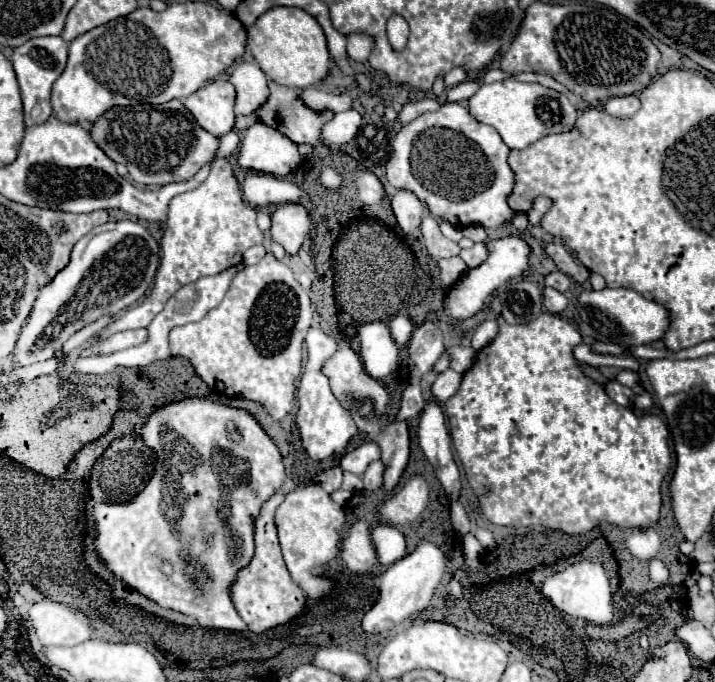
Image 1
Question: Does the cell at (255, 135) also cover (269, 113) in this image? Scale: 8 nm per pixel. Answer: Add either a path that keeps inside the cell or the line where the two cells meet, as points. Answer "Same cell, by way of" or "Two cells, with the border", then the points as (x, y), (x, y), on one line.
Two cells, with the border (241, 133), (247, 130), (253, 123), (263, 122), (268, 126), (275, 127), (276, 130), (281, 131), (292, 142), (299, 145)

